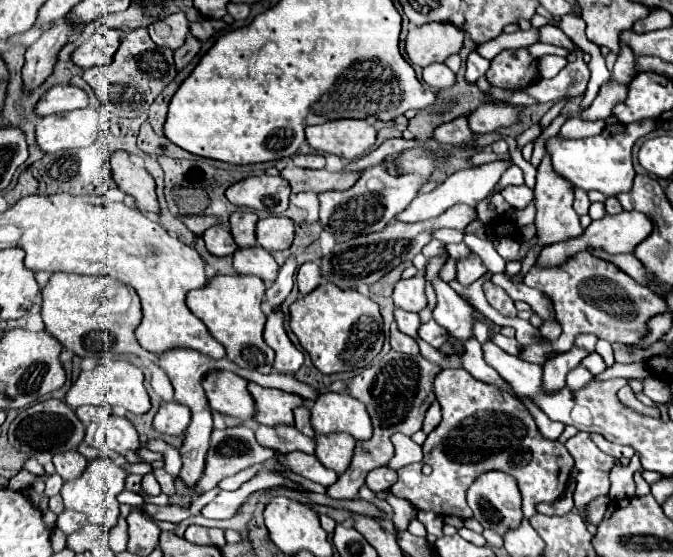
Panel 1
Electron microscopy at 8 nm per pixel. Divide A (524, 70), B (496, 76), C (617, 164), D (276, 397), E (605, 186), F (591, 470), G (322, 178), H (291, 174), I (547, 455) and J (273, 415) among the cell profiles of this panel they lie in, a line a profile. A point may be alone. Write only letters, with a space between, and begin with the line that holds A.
A B
C E
D J
F
G H
I

